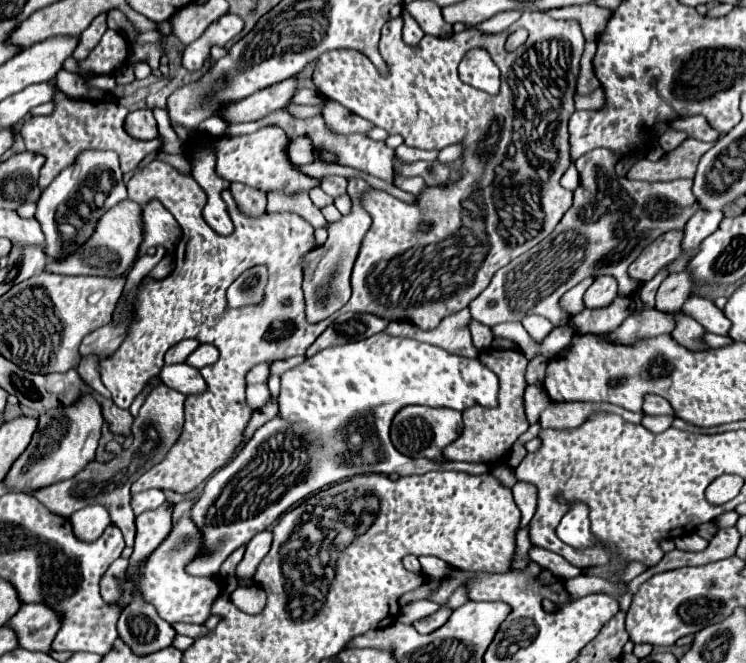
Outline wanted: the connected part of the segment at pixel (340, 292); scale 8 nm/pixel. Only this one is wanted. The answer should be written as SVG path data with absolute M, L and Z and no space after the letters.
M350 177L347 193L352 199L352 213L348 217L342 217L340 221L328 223L326 225L328 227L328 241L322 247L316 247L302 257L302 269L304 269L302 289L304 289L304 299L306 299L306 319L310 323L318 323L318 321L330 317L332 313L342 309L350 299L352 265L356 261L360 241L372 223L368 213L364 213L364 209L360 209L360 203L358 203L358 195L366 187L370 187L370 185L364 179Z

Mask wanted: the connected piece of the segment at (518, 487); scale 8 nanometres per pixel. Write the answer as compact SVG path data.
M518 481L512 487L512 493L514 493L516 505L522 511L522 527L524 527L530 523L530 519L534 517L534 511L536 511L536 487L532 483Z

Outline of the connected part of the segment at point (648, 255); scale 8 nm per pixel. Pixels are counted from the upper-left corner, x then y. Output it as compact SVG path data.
M668 233L658 241L654 241L650 249L644 249L644 253L628 267L630 275L646 283L662 267L666 267L669 274L685 272L688 257L680 257L680 239L682 239L682 233Z

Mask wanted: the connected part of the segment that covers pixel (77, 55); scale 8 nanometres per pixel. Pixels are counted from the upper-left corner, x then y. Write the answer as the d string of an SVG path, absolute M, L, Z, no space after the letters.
M106 13L98 15L94 19L94 23L80 35L80 43L74 49L74 59L84 59L96 47L96 43L104 35L104 31L106 31Z

